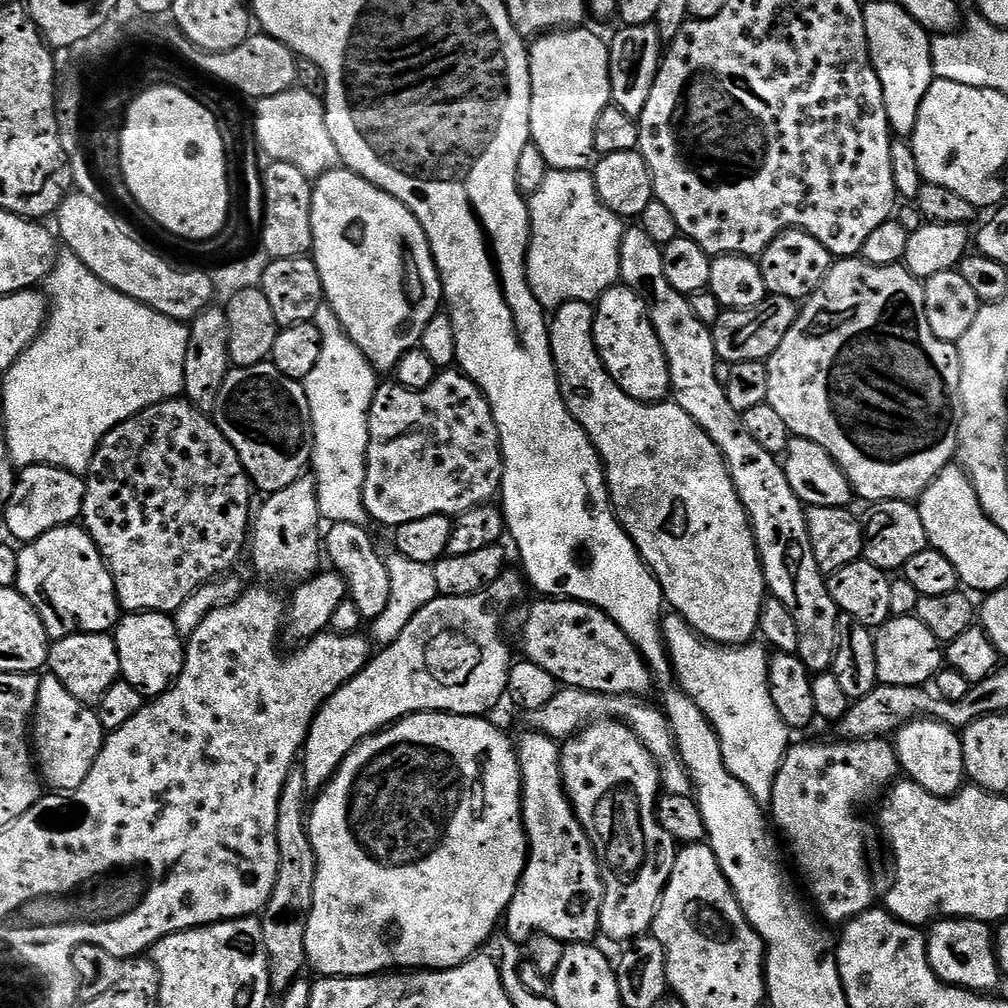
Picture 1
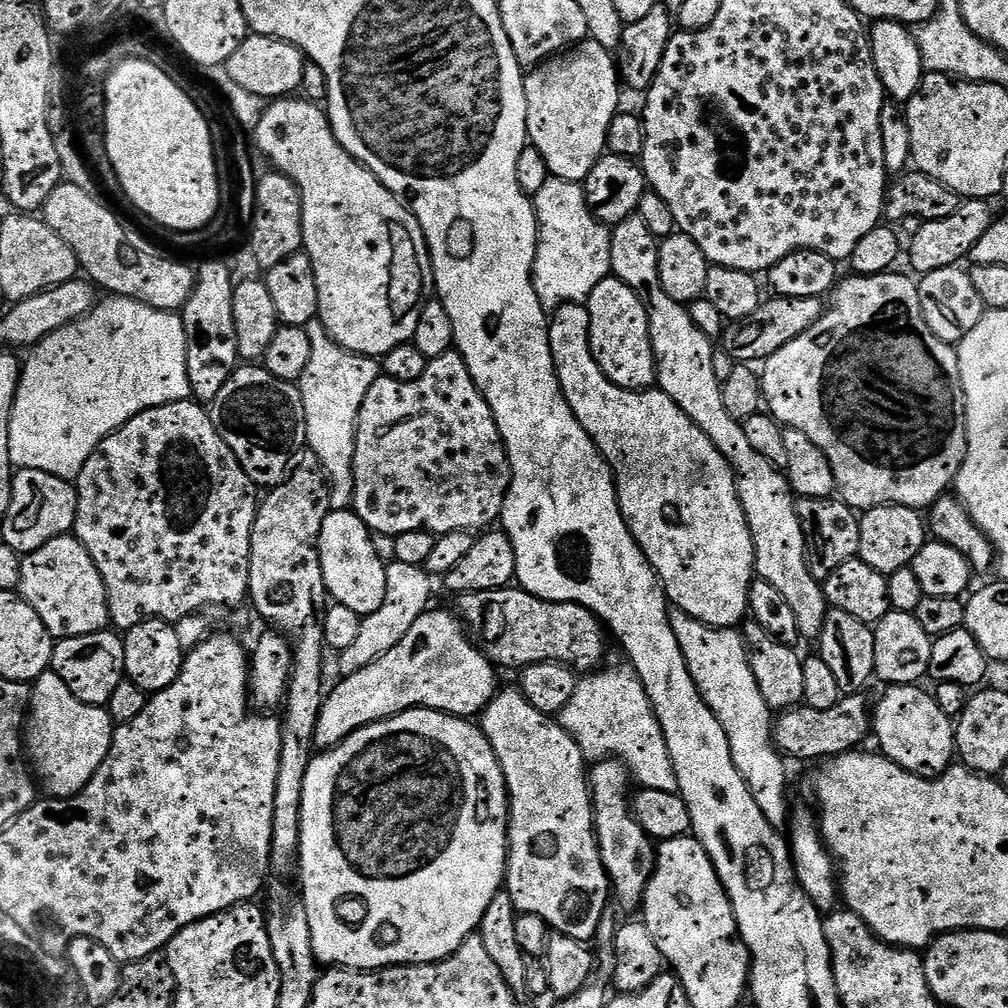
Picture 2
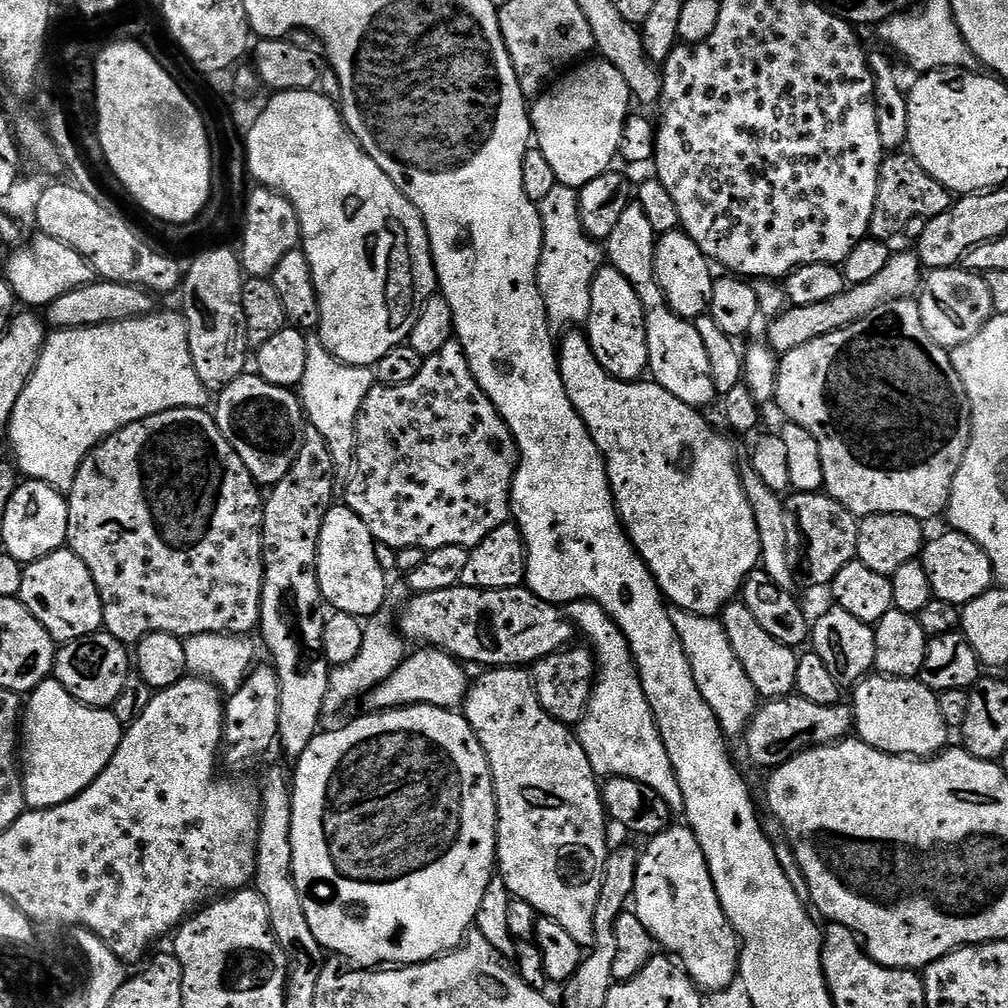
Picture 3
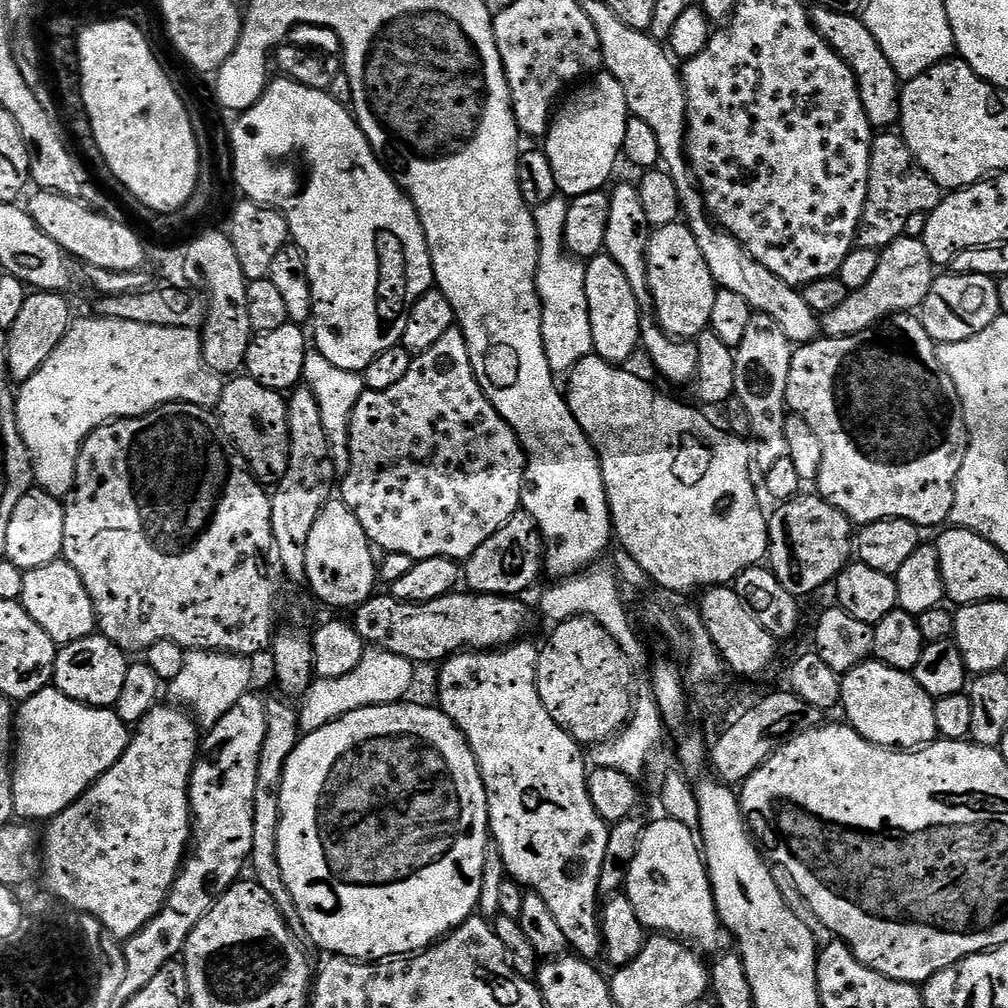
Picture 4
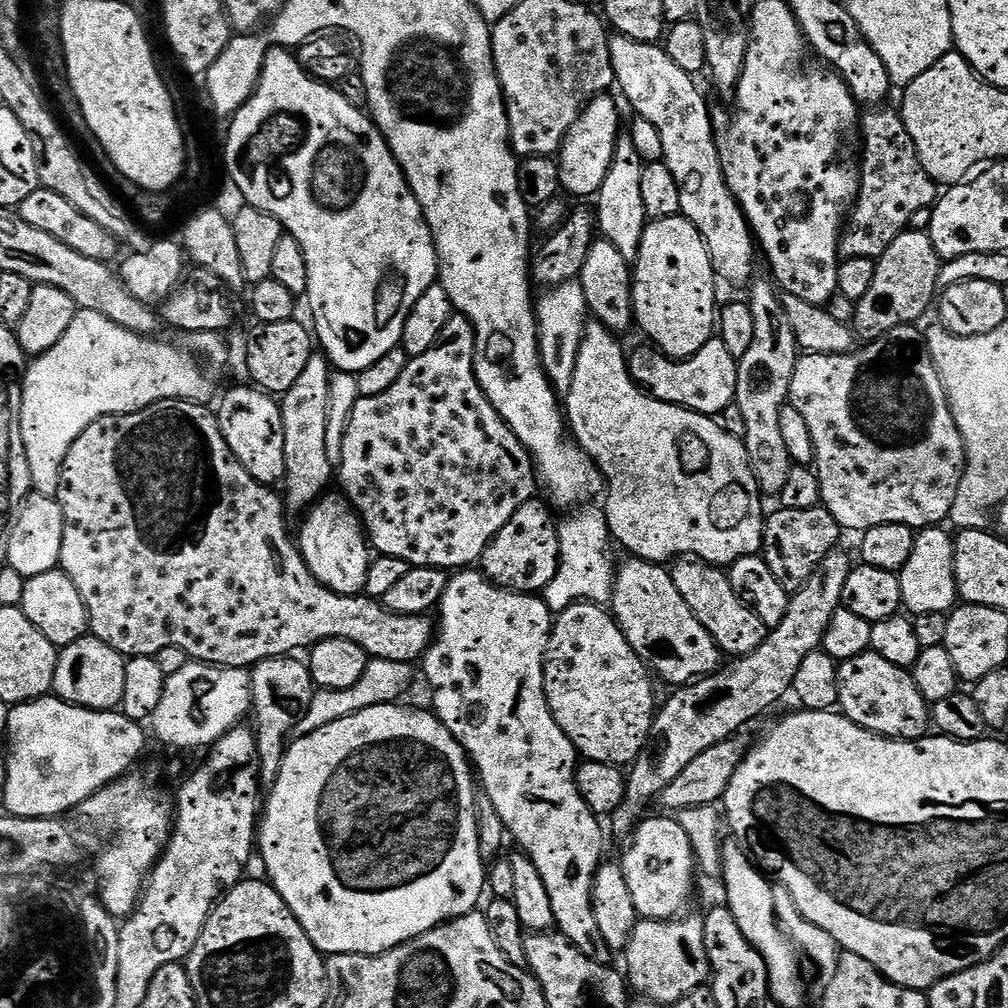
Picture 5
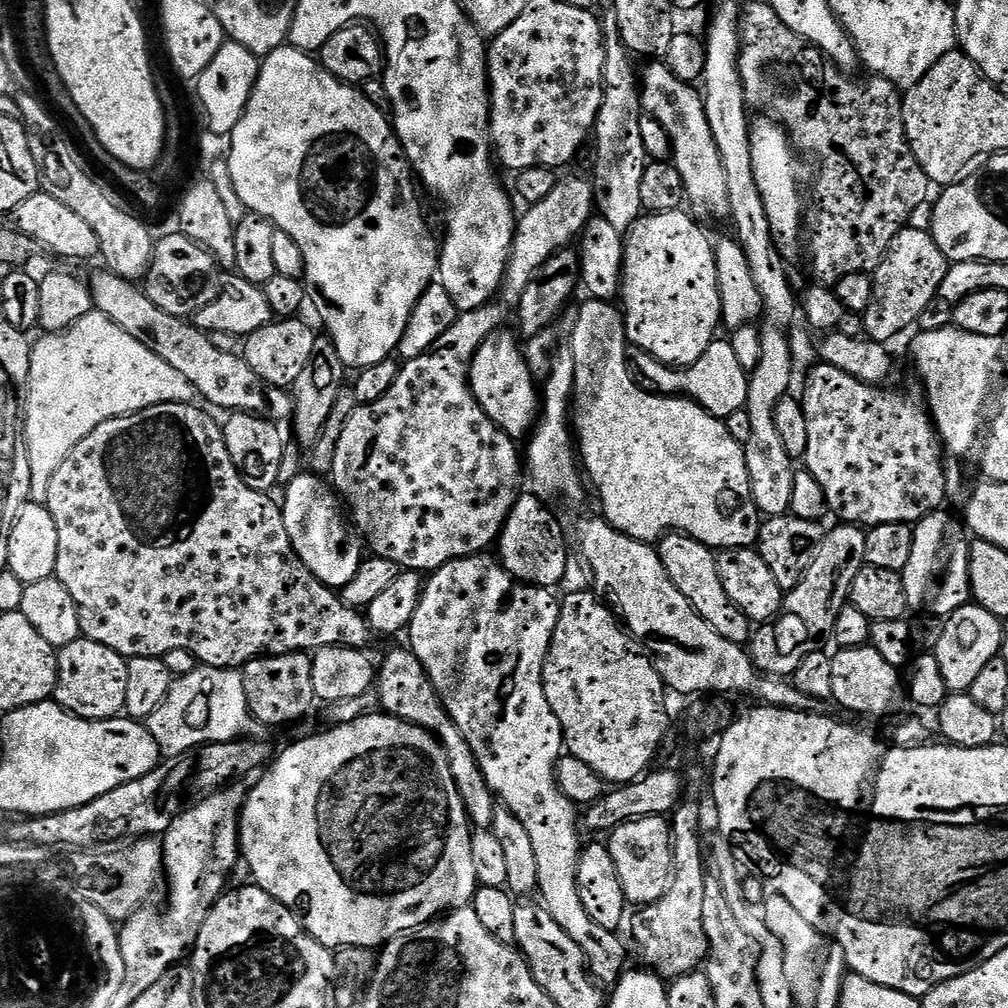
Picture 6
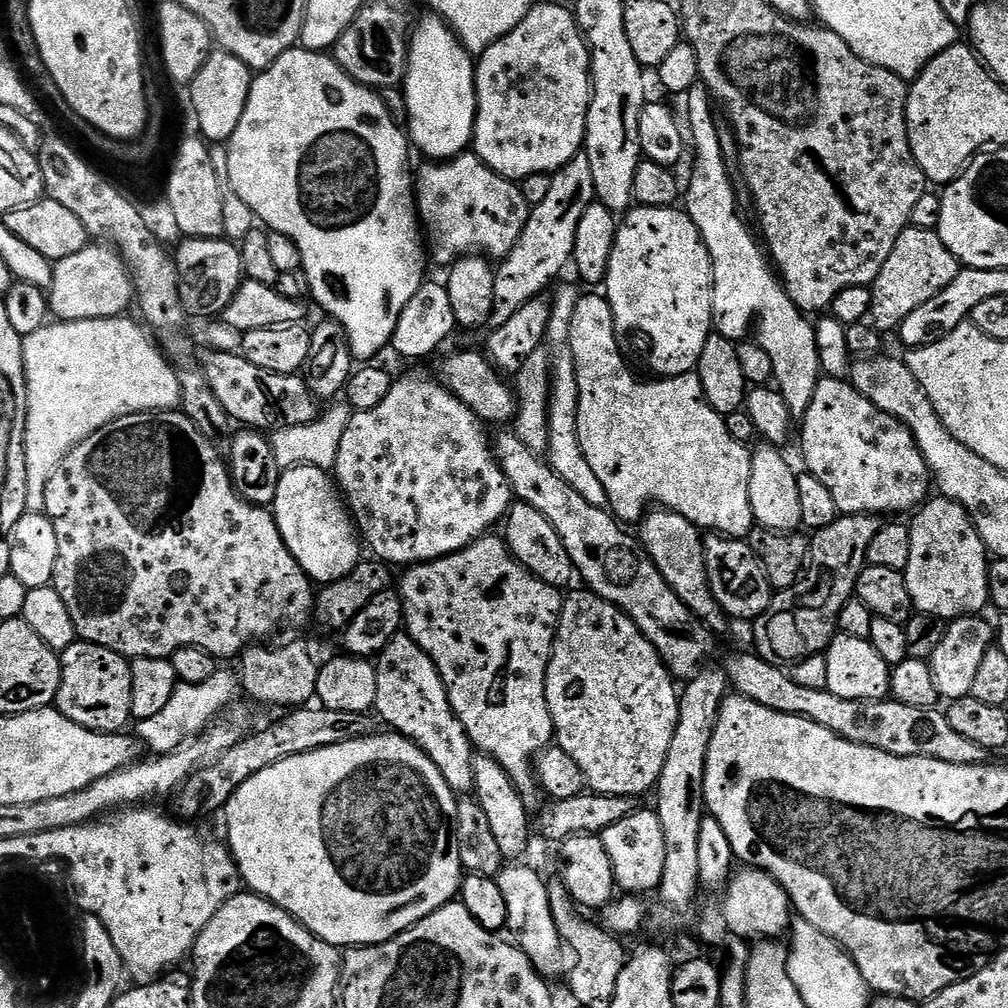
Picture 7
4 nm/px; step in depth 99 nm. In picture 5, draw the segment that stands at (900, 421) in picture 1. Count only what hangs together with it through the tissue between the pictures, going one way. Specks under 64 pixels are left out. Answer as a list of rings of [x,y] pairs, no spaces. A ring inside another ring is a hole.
[[[903,324],[890,330],[882,338],[860,346],[864,348],[857,347],[853,351],[842,354],[810,352],[801,355],[796,362],[788,398],[798,410],[798,414],[802,414],[802,418],[806,418],[806,426],[810,426],[810,438],[814,438],[814,450],[816,451],[814,471],[817,478],[820,479],[820,499],[823,507],[828,508],[830,514],[834,514],[841,529],[848,531],[849,528],[850,531],[856,532],[855,534],[863,534],[869,532],[874,526],[886,526],[887,524],[901,524],[913,530],[943,525],[952,515],[954,498],[958,494],[960,483],[964,477],[966,463],[964,435],[958,430],[940,371],[934,366],[932,356],[928,352],[925,333],[919,332],[918,329],[919,327]]]

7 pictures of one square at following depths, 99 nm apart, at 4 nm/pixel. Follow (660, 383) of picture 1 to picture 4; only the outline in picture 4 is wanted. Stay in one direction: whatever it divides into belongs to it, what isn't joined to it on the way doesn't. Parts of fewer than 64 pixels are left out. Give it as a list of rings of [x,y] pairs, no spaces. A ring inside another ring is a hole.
[[[607,254],[591,257],[587,261],[586,302],[590,306],[590,330],[594,334],[595,355],[609,364],[627,365],[627,360],[635,354],[642,344],[642,310],[634,290],[630,290],[630,278]]]

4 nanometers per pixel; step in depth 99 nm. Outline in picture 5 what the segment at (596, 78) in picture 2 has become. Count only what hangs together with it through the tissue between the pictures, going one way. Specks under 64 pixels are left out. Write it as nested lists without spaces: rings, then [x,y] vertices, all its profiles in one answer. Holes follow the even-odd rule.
[[[601,94],[584,108],[584,113],[570,126],[564,145],[558,153],[560,187],[572,196],[595,197],[612,165],[616,153],[616,123],[620,120],[620,108],[611,100],[611,95]]]

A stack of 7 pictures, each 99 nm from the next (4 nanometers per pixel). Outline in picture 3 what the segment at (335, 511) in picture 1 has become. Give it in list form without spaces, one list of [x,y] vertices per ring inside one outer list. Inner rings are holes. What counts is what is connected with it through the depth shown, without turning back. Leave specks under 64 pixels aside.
[[[319,338],[309,339],[306,374],[302,374],[298,395],[307,423],[318,430],[322,438],[326,438],[337,477],[347,477],[353,471],[356,462],[356,419],[366,394],[370,394],[376,385],[376,374],[372,368],[342,362],[326,350]]]

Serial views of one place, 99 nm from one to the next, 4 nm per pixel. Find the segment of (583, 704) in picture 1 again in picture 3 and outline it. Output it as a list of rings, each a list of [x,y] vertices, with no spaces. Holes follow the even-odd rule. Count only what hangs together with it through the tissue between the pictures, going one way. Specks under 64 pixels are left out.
[[[575,600],[567,605],[566,615],[579,631],[580,628],[584,631],[596,658],[596,678],[592,693],[588,695],[588,710],[574,728],[582,750],[586,750],[586,758],[590,758],[590,766],[597,777],[621,776],[650,786],[650,790],[654,790],[654,794],[670,806],[672,813],[683,813],[682,786],[678,786],[678,778],[674,774],[670,754],[666,754],[650,702],[646,702],[646,690],[642,690],[640,671],[636,668],[636,659],[626,634],[616,625],[614,618],[610,618],[610,614],[606,614],[606,610],[593,600]]]

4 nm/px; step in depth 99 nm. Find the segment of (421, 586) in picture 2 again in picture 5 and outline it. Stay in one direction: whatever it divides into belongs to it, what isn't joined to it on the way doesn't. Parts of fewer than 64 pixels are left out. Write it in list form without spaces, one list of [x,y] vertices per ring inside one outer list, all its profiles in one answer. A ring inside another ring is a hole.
[[[369,659],[366,670],[354,686],[349,686],[347,690],[326,690],[321,688],[313,691],[310,710],[301,716],[296,724],[296,729],[292,731],[292,740],[301,740],[314,730],[322,730],[322,726],[330,726],[330,722],[338,722],[338,718],[346,718],[350,714],[358,714],[358,710],[366,710],[370,706],[382,706],[383,704],[394,704],[401,699],[400,695],[412,684],[412,664],[399,664],[389,660]]]

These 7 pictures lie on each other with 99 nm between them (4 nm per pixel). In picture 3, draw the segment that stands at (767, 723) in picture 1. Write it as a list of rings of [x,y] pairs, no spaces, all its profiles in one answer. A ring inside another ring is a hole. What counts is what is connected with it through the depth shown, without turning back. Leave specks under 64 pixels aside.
[[[669,607],[670,622],[674,622],[674,630],[678,630],[678,638],[682,638],[682,650],[690,658],[690,670],[694,670],[694,682],[698,682],[698,690],[702,698],[714,710],[720,719],[720,729],[725,737],[743,737],[748,721],[756,712],[758,697],[754,690],[754,682],[742,670],[742,662],[738,662],[738,654],[734,654],[734,646],[730,646],[728,631],[716,616],[699,616],[681,608]]]

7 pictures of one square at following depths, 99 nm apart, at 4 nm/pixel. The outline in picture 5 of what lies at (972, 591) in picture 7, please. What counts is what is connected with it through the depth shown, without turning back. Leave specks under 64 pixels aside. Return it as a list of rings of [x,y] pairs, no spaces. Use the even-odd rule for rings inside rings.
[[[933,526],[931,528],[921,528],[916,532],[916,541],[914,542],[914,550],[910,550],[910,558],[906,561],[906,566],[902,566],[902,570],[898,573],[900,581],[902,582],[902,598],[904,599],[903,607],[912,614],[934,614],[935,612],[951,612],[953,608],[957,607],[958,597],[956,595],[956,579],[954,578],[954,536],[950,531],[947,532],[947,527]]]

